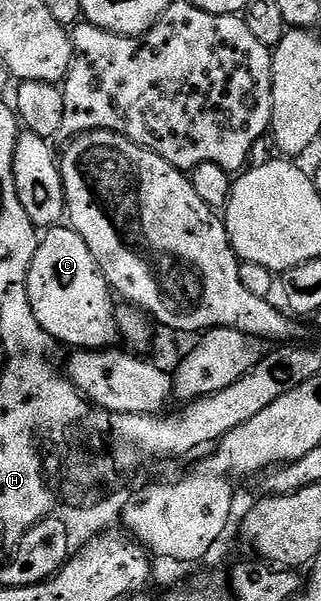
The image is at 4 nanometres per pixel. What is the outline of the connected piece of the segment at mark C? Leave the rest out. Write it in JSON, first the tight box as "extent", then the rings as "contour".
{"extent":[27,226,118,350],"contour":[[[54,226],[40,237],[27,278],[27,294],[31,298],[31,310],[35,310],[35,318],[39,318],[39,326],[43,326],[43,330],[47,330],[47,334],[51,334],[58,345],[70,344],[73,350],[92,350],[111,348],[118,343],[114,293],[99,270],[91,250],[87,250],[87,242],[83,242],[83,238],[79,238],[71,226]]]}

